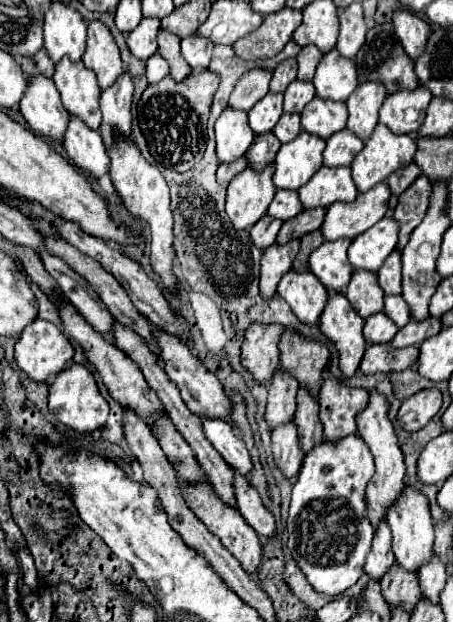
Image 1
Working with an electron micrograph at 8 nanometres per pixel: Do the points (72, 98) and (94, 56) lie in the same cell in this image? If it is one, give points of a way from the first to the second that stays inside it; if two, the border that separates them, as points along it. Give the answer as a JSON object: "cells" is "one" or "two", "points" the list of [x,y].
{"cells":"two","points":[[82,61],[87,68],[90,68],[95,73],[98,85],[102,89]]}

